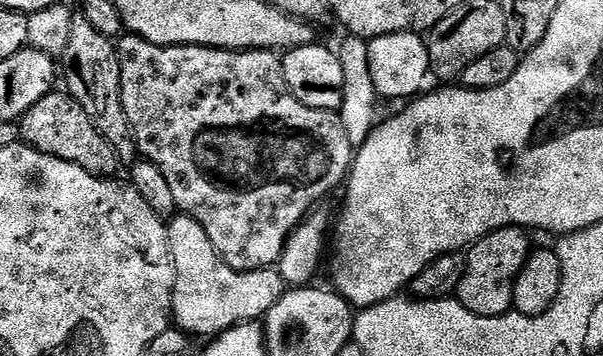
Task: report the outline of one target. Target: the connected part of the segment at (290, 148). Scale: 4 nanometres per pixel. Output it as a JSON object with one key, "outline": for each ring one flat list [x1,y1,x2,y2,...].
{"outline":[[132,33,116,40,117,60,121,66,121,100,125,110,125,120,135,140,135,147,142,151,144,162,154,163,163,169,163,177,171,184,178,208,190,215,211,237,211,245,219,257,236,271,258,271,280,264,281,253,289,235,299,226,324,195,329,195,337,186,346,182,353,165,355,148,347,141,347,129,343,129,340,114,335,111,311,109,303,105,285,88,285,78,281,76,281,55,273,49,250,49,248,51,226,51,223,47,160,47,143,37]]}

